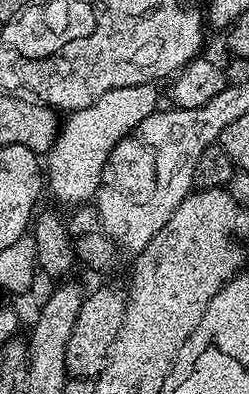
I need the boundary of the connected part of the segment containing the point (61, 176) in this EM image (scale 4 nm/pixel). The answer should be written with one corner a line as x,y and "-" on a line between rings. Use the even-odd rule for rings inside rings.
138,85
110,89
97,103
74,110
68,121
62,122
55,145
45,157
45,181
59,197
68,197
75,203
87,203
96,196
103,181
103,169
115,144
132,133
151,113
156,112
159,101
155,85

